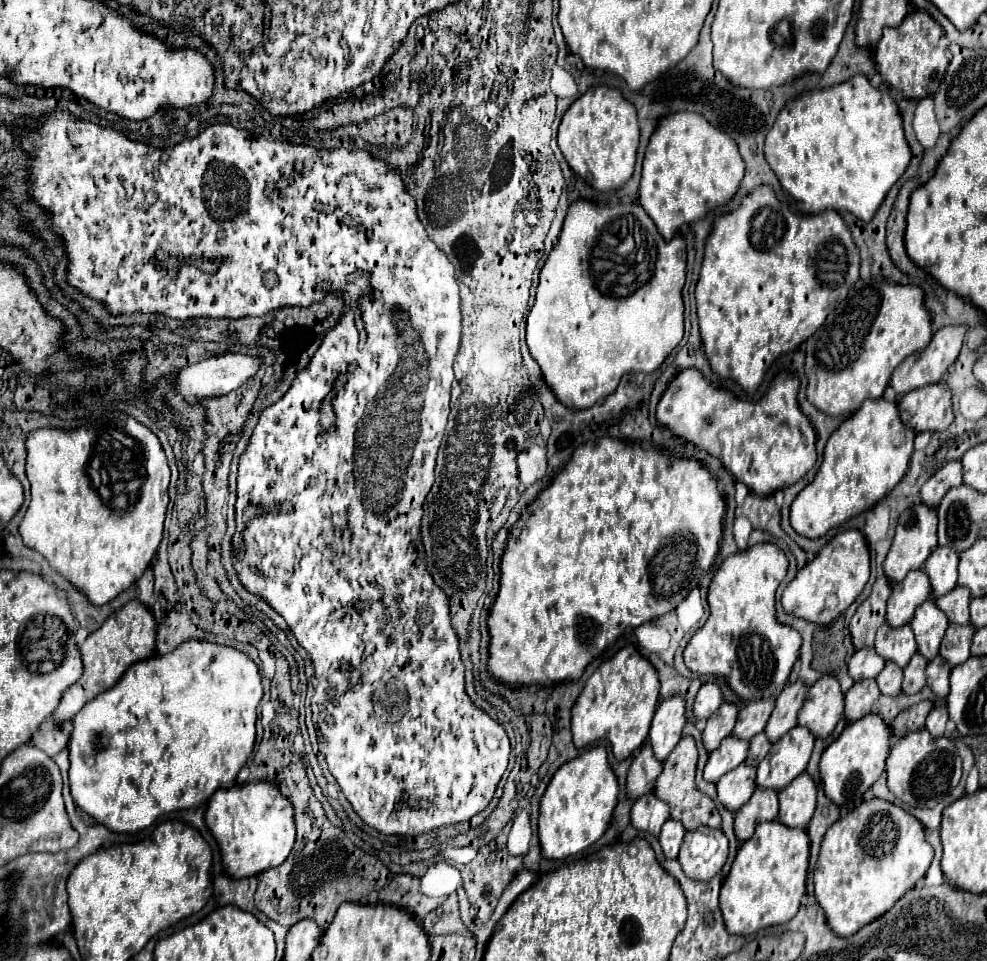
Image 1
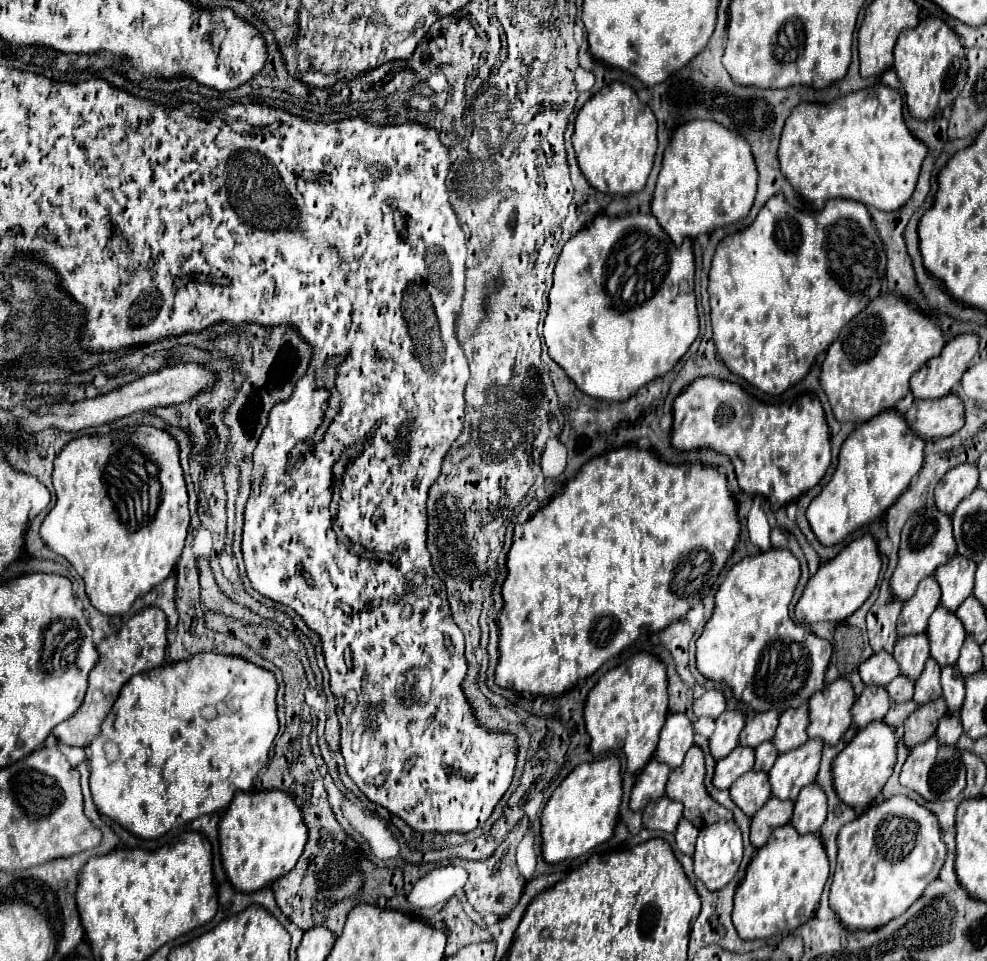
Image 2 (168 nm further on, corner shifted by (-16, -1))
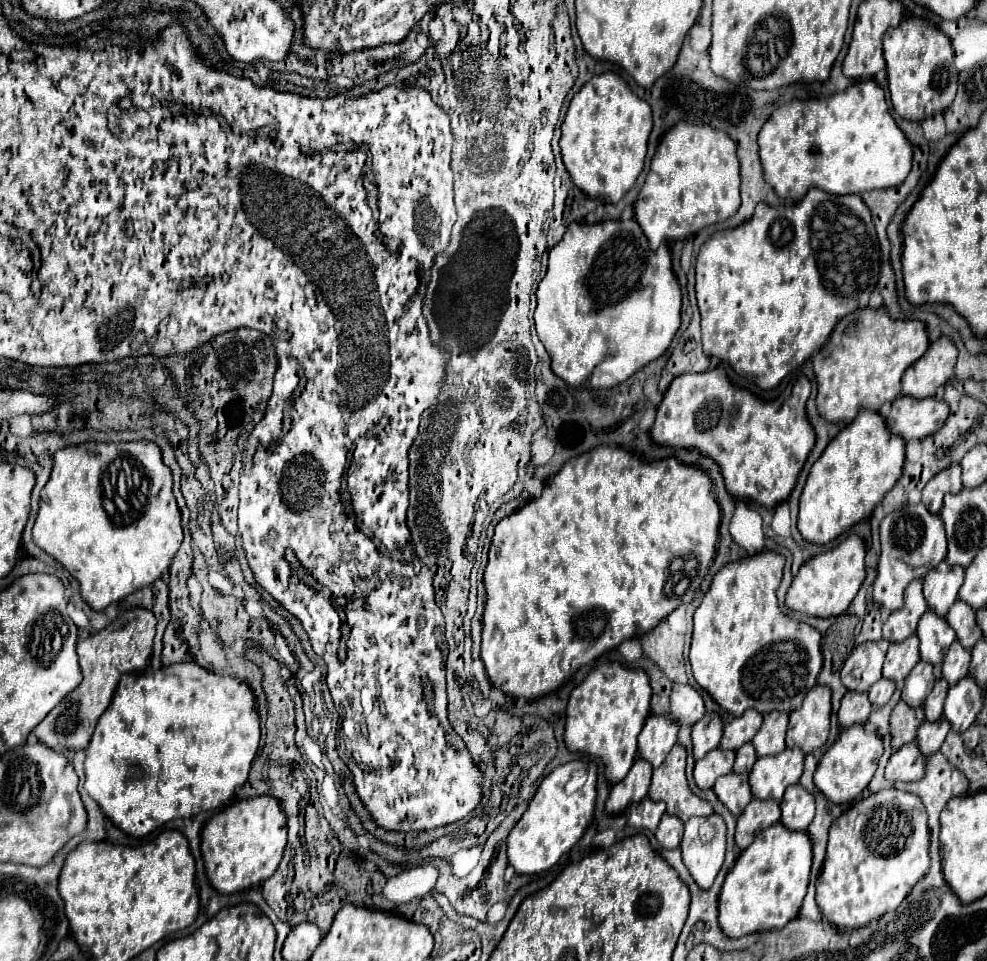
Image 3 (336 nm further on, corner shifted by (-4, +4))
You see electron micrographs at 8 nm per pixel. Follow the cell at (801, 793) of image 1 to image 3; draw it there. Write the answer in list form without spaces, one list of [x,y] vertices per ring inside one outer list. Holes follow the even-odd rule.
[[[800,784],[788,786],[782,798],[780,822],[788,830],[806,830],[814,818],[814,798]]]

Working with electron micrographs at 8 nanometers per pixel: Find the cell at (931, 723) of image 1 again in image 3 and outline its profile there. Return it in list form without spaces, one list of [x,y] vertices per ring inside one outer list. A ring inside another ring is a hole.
[[[940,718],[936,722],[922,722],[918,728],[916,744],[924,756],[932,756],[940,750],[946,734],[950,730],[950,722],[946,718]]]

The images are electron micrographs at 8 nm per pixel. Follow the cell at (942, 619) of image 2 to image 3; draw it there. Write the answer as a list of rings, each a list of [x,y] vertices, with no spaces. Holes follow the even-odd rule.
[[[926,610],[924,616],[918,622],[916,636],[920,640],[920,658],[932,666],[942,664],[948,646],[954,642],[956,634],[948,626],[944,618],[934,614],[932,610]]]

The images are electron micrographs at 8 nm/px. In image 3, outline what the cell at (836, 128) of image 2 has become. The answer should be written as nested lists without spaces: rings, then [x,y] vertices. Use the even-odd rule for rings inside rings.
[[[860,80],[860,82],[854,82],[850,88],[846,88],[844,92],[838,92],[834,96],[828,96],[828,98],[820,98],[820,100],[792,100],[788,104],[782,104],[778,106],[772,116],[766,120],[766,124],[762,126],[760,134],[758,134],[758,154],[760,154],[760,162],[762,162],[762,168],[764,168],[764,180],[774,188],[774,192],[780,196],[780,198],[790,198],[794,202],[800,202],[804,198],[804,194],[810,190],[810,188],[820,188],[824,192],[830,192],[830,194],[862,194],[862,192],[868,192],[868,190],[876,190],[876,188],[892,188],[892,186],[900,186],[900,182],[904,182],[904,178],[908,176],[910,168],[912,168],[912,146],[908,142],[908,138],[904,136],[904,132],[896,126],[890,110],[888,110],[888,104],[886,104],[886,96],[884,96],[884,90],[874,82],[874,80]]]

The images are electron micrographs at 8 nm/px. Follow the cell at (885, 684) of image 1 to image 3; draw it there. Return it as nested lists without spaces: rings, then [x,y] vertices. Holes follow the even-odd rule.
[[[880,678],[880,680],[878,680],[876,684],[872,684],[872,688],[868,690],[870,702],[872,702],[874,706],[884,706],[884,704],[890,700],[890,696],[892,696],[894,690],[896,690],[896,686],[894,686],[892,680]]]

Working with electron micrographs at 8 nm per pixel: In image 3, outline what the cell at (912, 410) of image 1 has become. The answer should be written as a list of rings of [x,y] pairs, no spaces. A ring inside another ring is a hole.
[[[900,396],[892,402],[892,410],[886,418],[888,430],[904,440],[926,438],[938,432],[948,418],[948,404],[932,398],[910,398]]]

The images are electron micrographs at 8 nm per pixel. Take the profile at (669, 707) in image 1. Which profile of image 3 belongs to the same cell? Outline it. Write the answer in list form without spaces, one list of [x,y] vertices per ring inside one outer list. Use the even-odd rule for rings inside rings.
[[[650,716],[638,736],[638,754],[658,768],[676,744],[678,726],[666,716]]]

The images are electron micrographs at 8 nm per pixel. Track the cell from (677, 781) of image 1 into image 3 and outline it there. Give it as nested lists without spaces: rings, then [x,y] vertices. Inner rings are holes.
[[[676,744],[662,762],[662,766],[654,768],[648,798],[666,802],[668,806],[666,812],[682,818],[682,822],[686,822],[692,816],[710,816],[712,814],[710,802],[700,800],[690,792],[684,776],[684,766],[686,750],[684,746]]]

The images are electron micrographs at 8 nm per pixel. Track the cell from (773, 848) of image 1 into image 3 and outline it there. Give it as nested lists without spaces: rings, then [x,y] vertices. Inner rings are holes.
[[[780,822],[762,830],[728,872],[718,898],[718,924],[728,938],[784,928],[798,916],[808,888],[812,842],[806,832],[784,830]]]

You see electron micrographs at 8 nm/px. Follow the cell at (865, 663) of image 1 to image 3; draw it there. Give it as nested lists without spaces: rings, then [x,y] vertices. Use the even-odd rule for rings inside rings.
[[[864,642],[852,650],[842,666],[842,684],[848,690],[866,692],[874,682],[882,678],[882,664],[888,644]]]

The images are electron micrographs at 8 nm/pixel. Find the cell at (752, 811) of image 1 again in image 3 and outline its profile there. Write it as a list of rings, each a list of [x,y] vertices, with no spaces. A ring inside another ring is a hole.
[[[752,800],[738,818],[736,824],[736,846],[746,850],[756,834],[780,820],[780,804],[776,800]]]

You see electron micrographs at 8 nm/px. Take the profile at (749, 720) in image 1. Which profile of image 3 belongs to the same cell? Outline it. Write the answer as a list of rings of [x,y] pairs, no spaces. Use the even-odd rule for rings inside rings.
[[[746,710],[742,716],[734,718],[730,724],[724,726],[724,736],[720,740],[722,750],[738,750],[742,744],[750,742],[754,734],[762,726],[762,714],[756,710]]]

